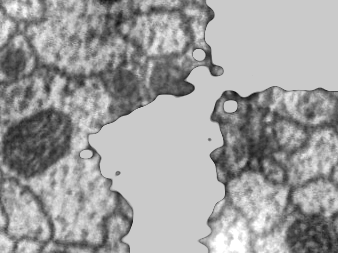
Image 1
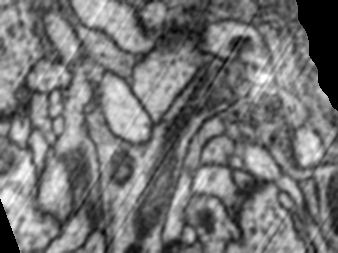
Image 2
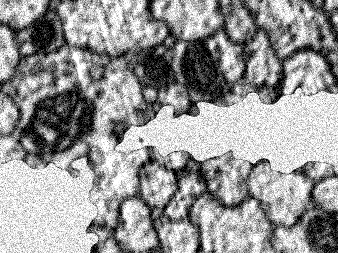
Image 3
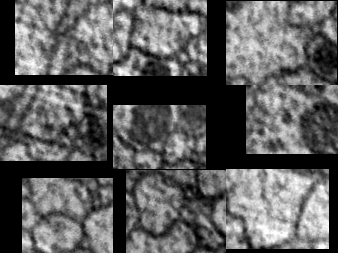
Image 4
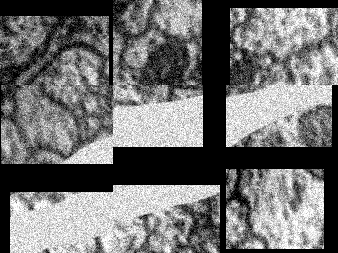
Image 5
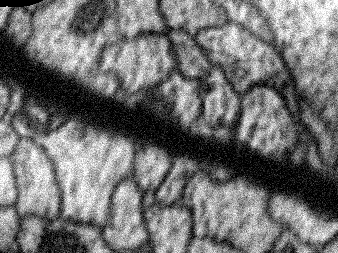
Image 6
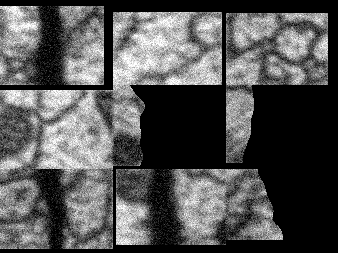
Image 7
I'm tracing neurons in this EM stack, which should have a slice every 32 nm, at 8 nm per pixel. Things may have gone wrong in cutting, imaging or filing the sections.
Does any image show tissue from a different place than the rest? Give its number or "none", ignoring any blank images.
2

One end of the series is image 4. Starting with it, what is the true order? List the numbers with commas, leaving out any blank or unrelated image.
4, 5, 3, 6, 7, 1

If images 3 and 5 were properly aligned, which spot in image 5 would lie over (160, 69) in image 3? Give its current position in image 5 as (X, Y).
(235, 75)

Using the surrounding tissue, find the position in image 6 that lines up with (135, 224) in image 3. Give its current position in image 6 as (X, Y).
(123, 218)

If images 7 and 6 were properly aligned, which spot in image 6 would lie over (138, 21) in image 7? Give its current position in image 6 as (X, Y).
(207, 233)

